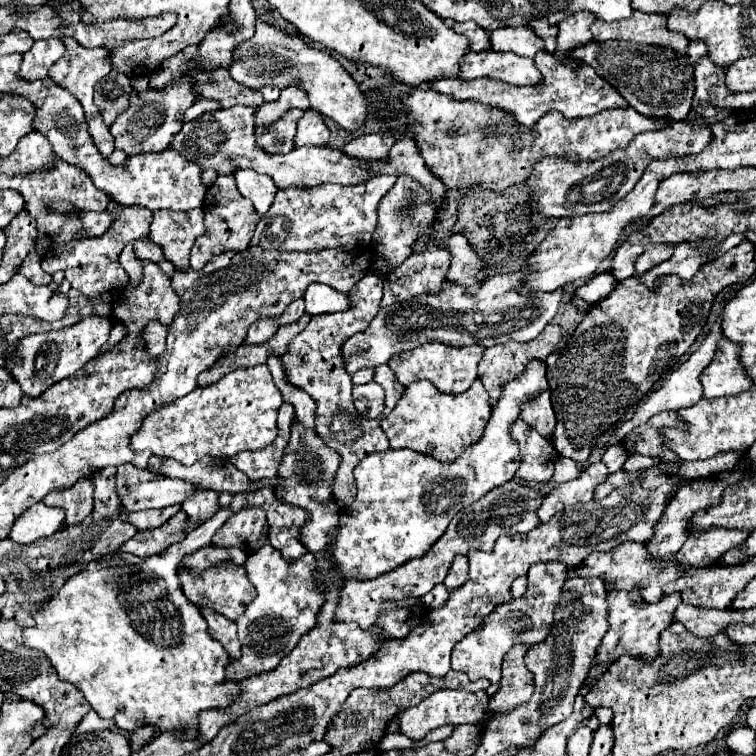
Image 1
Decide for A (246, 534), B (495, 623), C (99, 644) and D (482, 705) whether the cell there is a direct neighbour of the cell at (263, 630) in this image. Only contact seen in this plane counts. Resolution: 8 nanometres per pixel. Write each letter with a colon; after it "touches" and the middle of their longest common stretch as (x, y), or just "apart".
A: touches (257, 549)
B: apart
C: touches (224, 674)
D: apart

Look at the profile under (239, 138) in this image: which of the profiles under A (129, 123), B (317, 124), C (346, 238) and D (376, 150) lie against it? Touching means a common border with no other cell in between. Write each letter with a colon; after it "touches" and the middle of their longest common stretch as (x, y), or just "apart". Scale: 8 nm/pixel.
A: touches (174, 134)
B: touches (310, 145)
C: touches (328, 183)
D: touches (355, 156)

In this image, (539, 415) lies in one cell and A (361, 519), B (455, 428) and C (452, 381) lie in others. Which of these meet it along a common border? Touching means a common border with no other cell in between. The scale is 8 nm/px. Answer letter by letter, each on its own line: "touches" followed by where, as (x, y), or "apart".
A: touches (528, 402)
B: apart
C: apart

